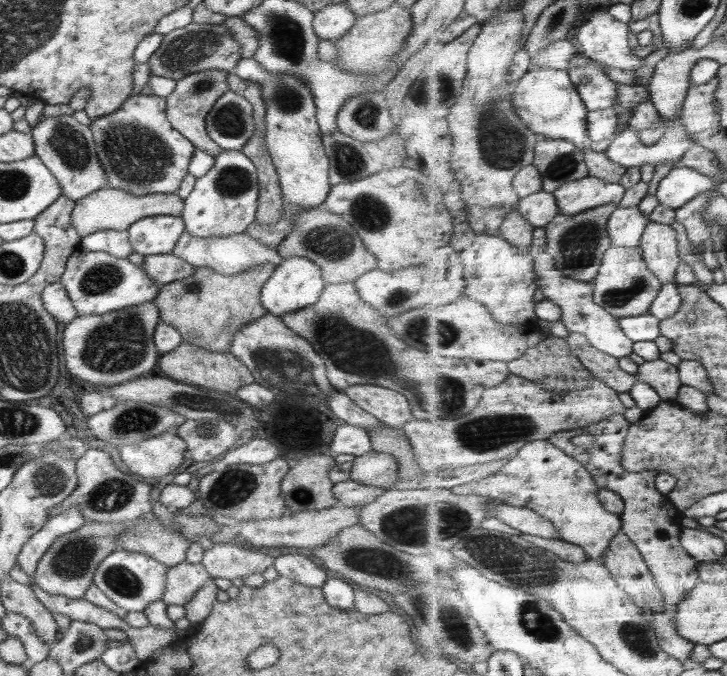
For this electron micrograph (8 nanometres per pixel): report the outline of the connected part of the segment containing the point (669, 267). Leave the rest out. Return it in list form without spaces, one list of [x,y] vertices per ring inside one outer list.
[[[651,221],[641,247],[650,270],[662,280],[662,283],[677,283],[683,258],[676,227]]]

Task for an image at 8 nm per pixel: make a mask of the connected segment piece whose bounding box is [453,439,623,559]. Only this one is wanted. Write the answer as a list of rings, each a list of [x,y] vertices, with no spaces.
[[[548,439],[526,444],[498,474],[455,486],[453,491],[492,496],[512,505],[530,507],[556,523],[562,540],[581,546],[589,558],[599,559],[623,527],[622,516],[606,510],[600,502],[601,487],[587,466]]]

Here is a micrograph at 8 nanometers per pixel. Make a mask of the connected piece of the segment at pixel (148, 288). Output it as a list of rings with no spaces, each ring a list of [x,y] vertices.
[[[81,246],[68,256],[60,283],[64,285],[74,303],[78,316],[104,314],[138,303],[154,301],[160,291],[160,286],[127,258],[118,258],[102,251],[92,252]]]

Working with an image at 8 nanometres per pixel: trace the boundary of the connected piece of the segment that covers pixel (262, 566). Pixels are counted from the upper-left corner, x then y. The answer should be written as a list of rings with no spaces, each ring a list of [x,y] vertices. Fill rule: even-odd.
[[[216,543],[212,548],[204,551],[200,563],[213,579],[234,580],[234,578],[246,578],[250,574],[262,574],[269,566],[273,566],[273,556],[272,553],[263,554],[257,549],[246,549],[232,543]]]

